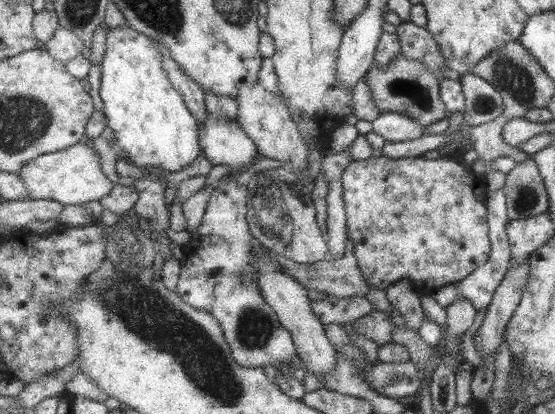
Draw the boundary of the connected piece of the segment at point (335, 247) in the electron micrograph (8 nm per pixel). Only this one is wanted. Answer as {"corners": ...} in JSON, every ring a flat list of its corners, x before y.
{"corners":[[340,180,327,182,327,248,329,259,341,258,346,249,346,216]]}

